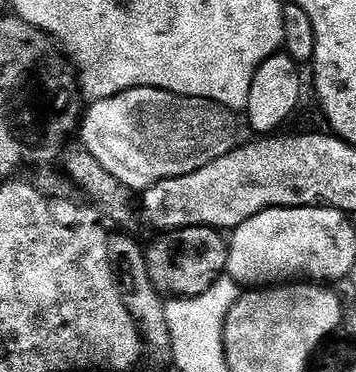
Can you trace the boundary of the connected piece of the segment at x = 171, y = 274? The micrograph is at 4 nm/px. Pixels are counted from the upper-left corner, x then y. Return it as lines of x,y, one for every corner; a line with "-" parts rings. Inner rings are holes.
191,226
176,228
174,232
162,231
160,235
153,245
148,245
145,261
151,282
162,297
198,296
226,275
230,241
218,229

